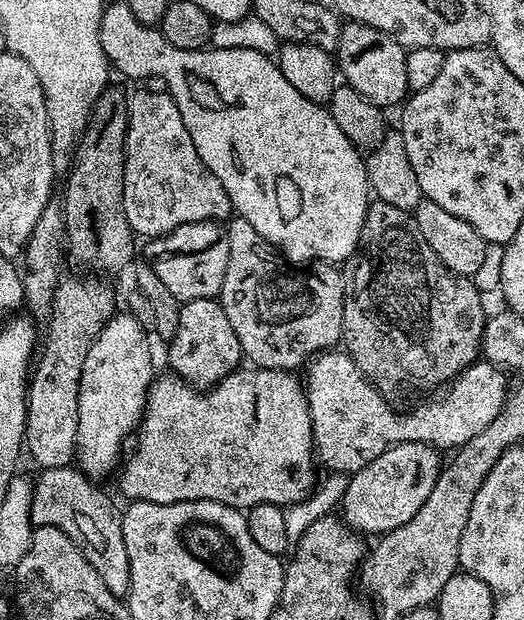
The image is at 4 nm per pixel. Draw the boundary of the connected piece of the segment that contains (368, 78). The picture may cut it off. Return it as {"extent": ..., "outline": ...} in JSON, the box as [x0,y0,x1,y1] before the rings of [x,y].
{"extent":[335,21,410,109],"outline":[[[349,21],[342,26],[341,36],[338,37],[335,63],[340,74],[341,71],[345,74],[344,82],[363,93],[367,101],[382,109],[396,108],[410,94],[405,53],[406,48],[388,31],[380,31],[366,23]]]}

